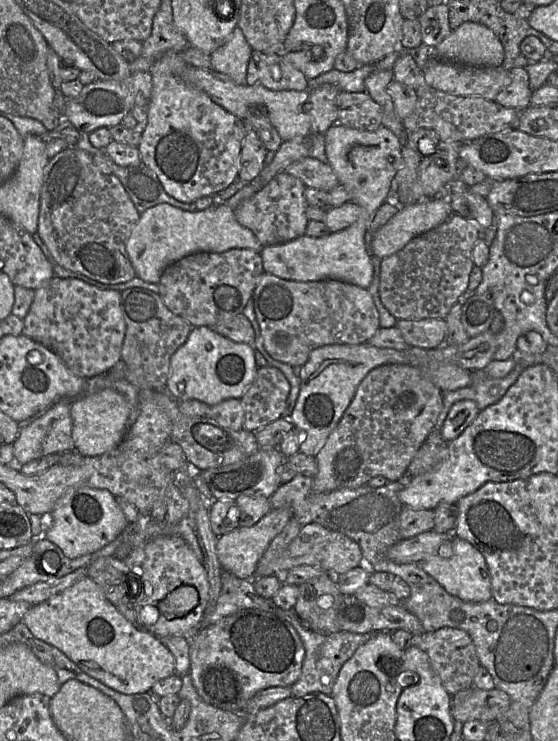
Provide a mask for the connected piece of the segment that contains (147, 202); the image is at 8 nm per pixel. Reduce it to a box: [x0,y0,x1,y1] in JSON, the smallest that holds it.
[105,154,205,215]

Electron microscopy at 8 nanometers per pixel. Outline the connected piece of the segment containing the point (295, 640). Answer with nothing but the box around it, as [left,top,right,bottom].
[189,609,305,713]

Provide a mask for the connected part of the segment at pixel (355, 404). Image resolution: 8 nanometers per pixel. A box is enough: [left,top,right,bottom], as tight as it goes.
[313,364,443,492]

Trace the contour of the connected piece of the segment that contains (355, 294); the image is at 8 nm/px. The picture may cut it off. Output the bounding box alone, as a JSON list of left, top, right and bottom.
[252,273,380,367]

